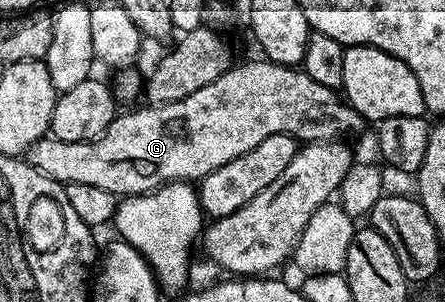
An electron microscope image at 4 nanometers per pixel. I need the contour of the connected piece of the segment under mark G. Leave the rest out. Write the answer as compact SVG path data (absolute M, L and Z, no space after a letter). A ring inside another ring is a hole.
M260 60L234 64L229 72L219 75L215 83L207 83L203 91L195 91L195 95L187 95L187 99L162 105L146 104L145 109L137 109L134 113L122 112L111 127L103 131L103 135L90 141L67 143L52 135L40 137L30 146L27 160L40 173L53 181L60 181L64 186L88 183L90 187L103 187L103 191L118 195L145 194L173 182L200 182L211 171L223 167L223 163L231 163L231 159L259 147L267 135L290 133L298 142L312 143L345 139L348 133L357 133L361 128L366 128L365 118L350 107L337 89L317 83L301 67Z

